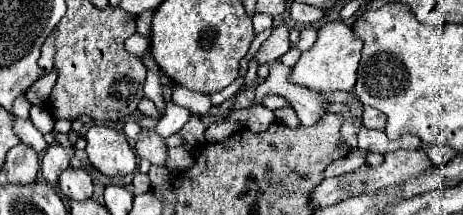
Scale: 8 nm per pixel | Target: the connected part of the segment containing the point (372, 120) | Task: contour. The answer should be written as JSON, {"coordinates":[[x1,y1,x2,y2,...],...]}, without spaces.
{"coordinates":[[364,106,362,120,364,120,364,126,366,126,366,128,384,130,384,126,386,126,386,116,384,116,382,112,378,112,376,108,372,108,372,106]]}

